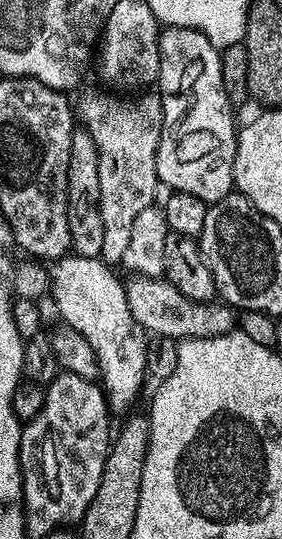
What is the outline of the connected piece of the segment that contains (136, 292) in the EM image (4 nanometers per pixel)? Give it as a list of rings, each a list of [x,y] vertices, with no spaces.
[[[131,275],[129,279],[125,281],[124,291],[127,294],[131,315],[142,330],[155,337],[175,340],[208,339],[233,333],[235,329],[235,311],[225,303],[192,301],[184,297],[182,292],[164,277]]]

